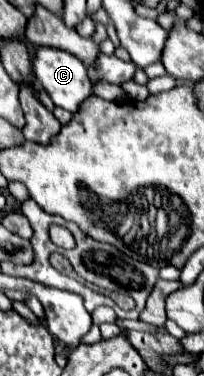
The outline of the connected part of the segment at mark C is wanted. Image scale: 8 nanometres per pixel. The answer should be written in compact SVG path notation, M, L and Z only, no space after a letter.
M33 47L31 61L33 61L35 79L43 85L43 89L49 93L49 97L53 99L53 103L57 107L75 113L79 103L91 95L91 83L87 77L87 67L83 65L81 59L77 59L69 51L55 49L55 47Z

